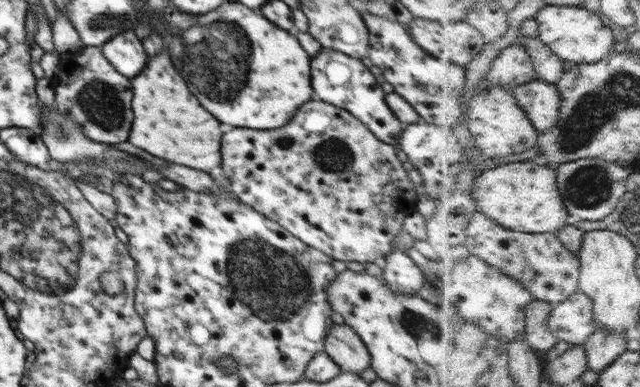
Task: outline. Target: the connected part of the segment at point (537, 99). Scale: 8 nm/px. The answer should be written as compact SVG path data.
M538 78L517 86L512 93L519 98L520 104L541 133L559 124L564 102L559 82L551 83Z

